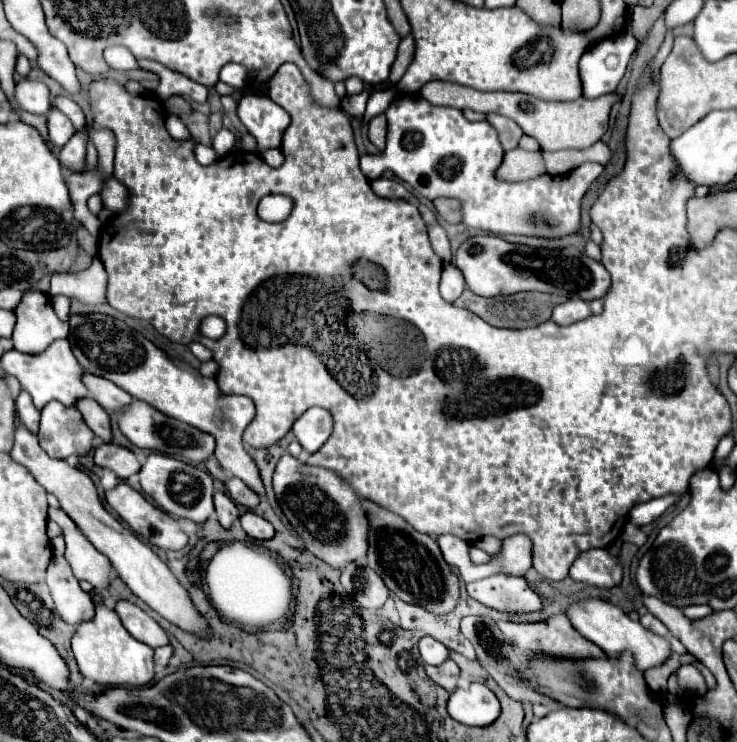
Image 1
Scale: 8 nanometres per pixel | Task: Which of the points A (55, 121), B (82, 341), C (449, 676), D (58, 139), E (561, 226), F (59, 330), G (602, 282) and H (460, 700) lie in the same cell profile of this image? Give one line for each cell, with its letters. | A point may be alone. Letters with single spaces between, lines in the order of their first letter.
A D
B
C
E
F
G
H

